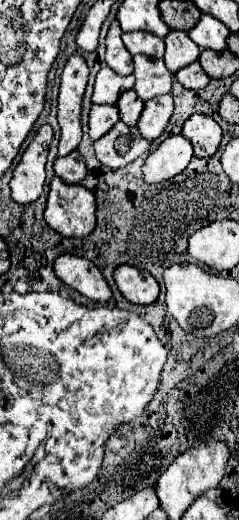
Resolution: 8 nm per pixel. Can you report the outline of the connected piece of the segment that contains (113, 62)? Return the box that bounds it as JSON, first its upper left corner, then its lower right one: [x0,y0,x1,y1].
[106,20,132,76]

